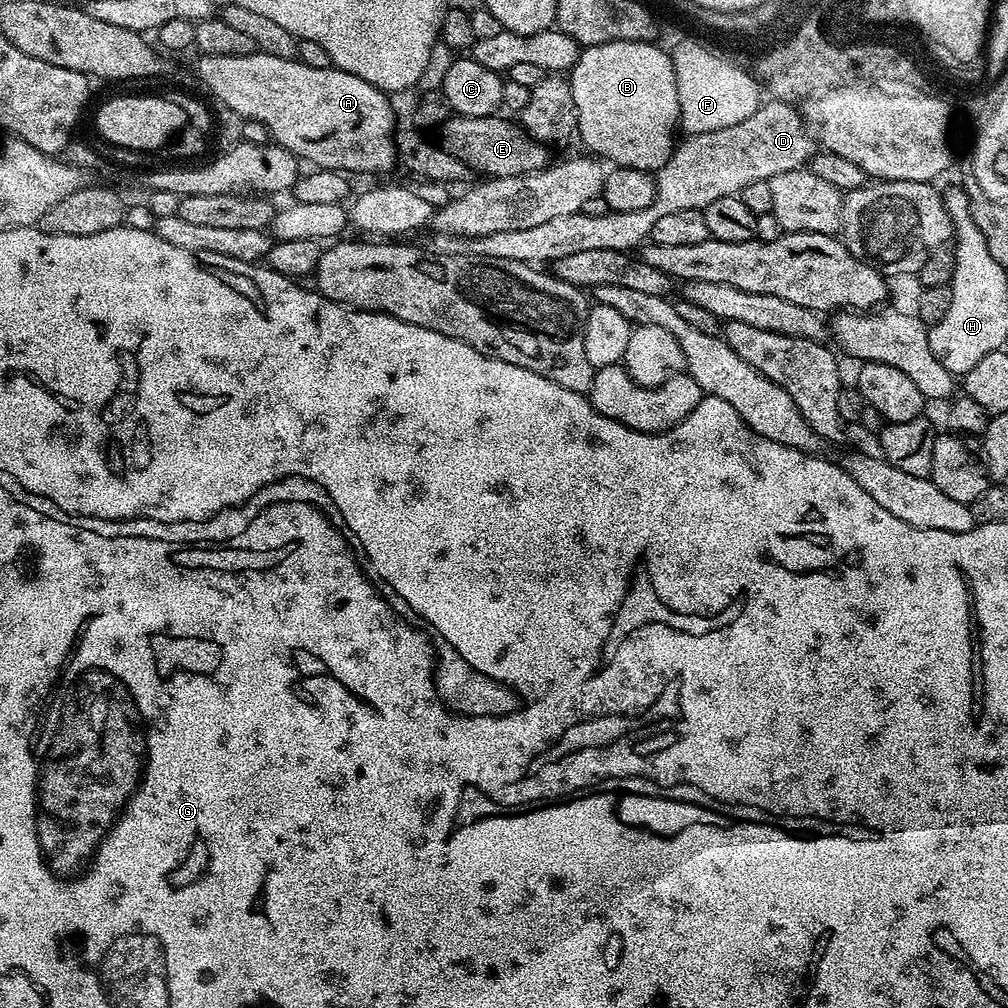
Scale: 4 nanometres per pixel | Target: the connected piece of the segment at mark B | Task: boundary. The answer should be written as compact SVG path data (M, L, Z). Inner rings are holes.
M629 40L594 44L581 51L570 73L578 140L580 136L589 153L605 161L613 160L611 163L621 168L655 173L672 157L672 150L678 143L680 110L675 70L671 55L667 51L664 53L658 45L656 42L647 44Z

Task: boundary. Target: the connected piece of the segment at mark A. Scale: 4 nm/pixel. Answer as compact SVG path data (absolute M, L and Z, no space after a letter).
M259 50L246 54L245 56L205 56L199 57L200 61L196 64L196 76L229 108L232 112L237 112L237 117L246 120L257 120L266 126L269 137L275 143L281 144L286 150L290 150L301 161L307 162L309 165L318 168L329 168L335 172L345 174L373 174L372 172L388 172L392 167L397 167L398 157L396 154L396 133L398 131L398 121L396 112L393 108L393 101L390 99L389 93L384 92L381 88L375 88L370 82L366 82L362 78L358 78L349 72L343 72L338 67L330 67L326 70L314 70L314 66L306 66L300 63L299 59L293 58L274 58L270 54Z

